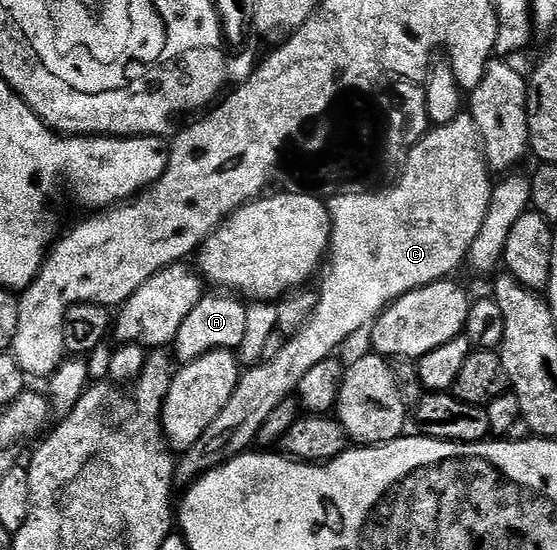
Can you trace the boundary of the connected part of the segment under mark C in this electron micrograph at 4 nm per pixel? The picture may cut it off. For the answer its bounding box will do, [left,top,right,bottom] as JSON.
[176,113,492,485]

